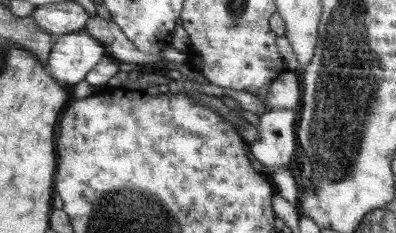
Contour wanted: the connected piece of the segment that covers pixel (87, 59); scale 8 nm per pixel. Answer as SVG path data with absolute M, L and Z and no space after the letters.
M86 30L66 33L54 38L50 51L47 73L59 81L59 85L74 87L108 58L107 49L98 38Z

